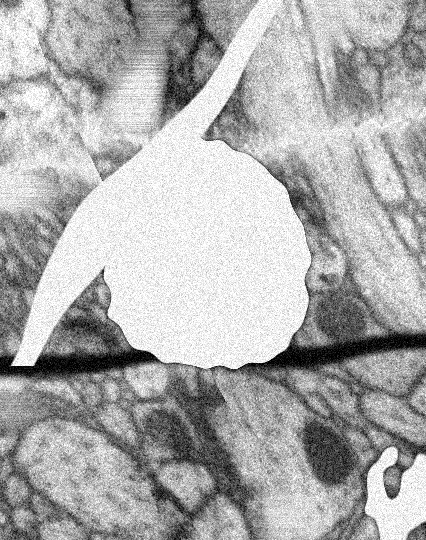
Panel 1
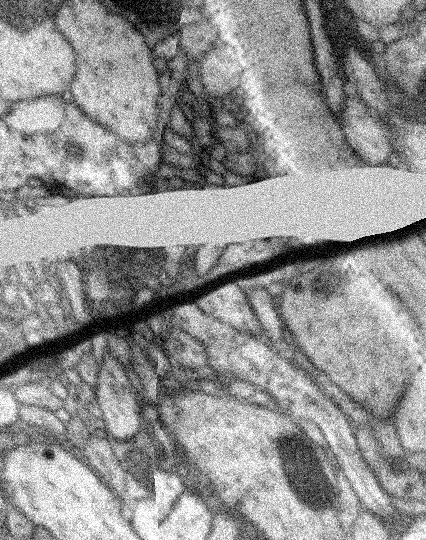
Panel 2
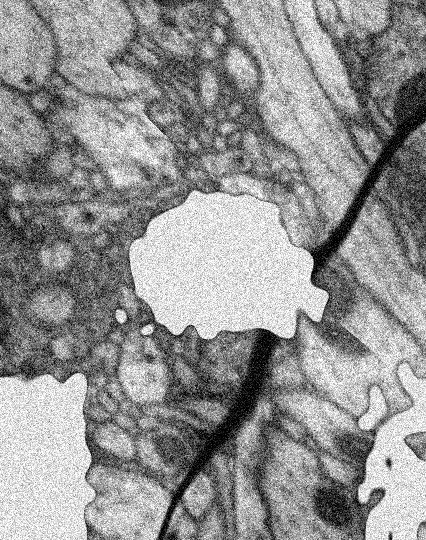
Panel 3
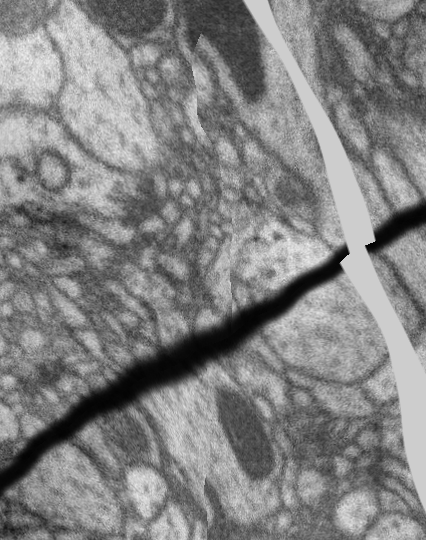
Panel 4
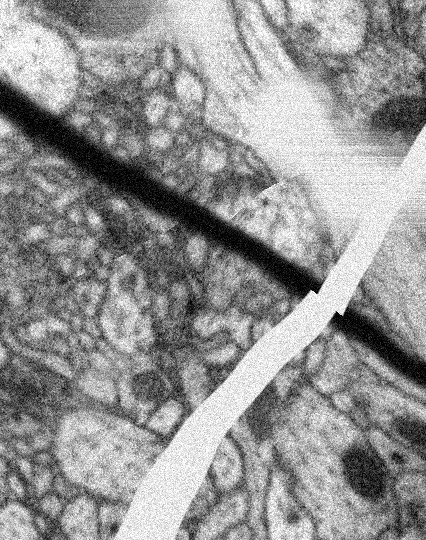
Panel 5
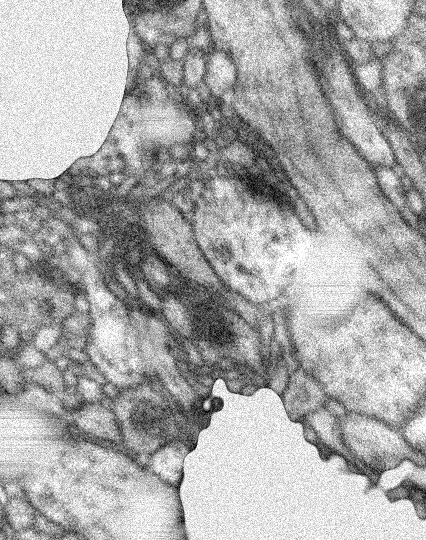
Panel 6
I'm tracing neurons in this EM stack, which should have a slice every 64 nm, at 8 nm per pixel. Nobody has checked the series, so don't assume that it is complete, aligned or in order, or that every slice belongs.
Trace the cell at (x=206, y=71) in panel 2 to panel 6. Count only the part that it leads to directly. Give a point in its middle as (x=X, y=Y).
(x=220, y=74)

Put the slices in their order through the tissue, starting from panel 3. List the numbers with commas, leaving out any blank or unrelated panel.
3, 5, 6, 1, 2, 4

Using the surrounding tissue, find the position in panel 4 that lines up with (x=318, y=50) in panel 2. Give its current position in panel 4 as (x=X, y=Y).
(x=329, y=58)

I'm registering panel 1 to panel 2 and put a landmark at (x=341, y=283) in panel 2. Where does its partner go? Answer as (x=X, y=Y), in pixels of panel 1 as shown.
(x=350, y=322)

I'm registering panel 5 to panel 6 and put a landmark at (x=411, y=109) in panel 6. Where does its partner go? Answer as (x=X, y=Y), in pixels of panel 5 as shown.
(x=376, y=134)

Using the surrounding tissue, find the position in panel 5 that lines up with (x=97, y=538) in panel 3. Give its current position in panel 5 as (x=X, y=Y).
(x=83, y=486)

